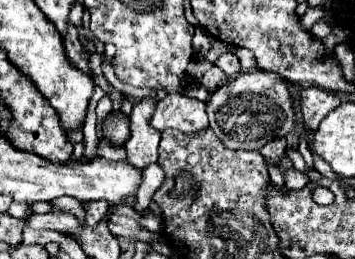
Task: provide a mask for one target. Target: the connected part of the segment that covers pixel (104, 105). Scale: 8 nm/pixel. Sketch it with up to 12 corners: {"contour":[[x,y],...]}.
{"contour":[[108,94],[98,100],[96,106],[97,136],[102,140],[100,120],[112,110],[112,100]]}

